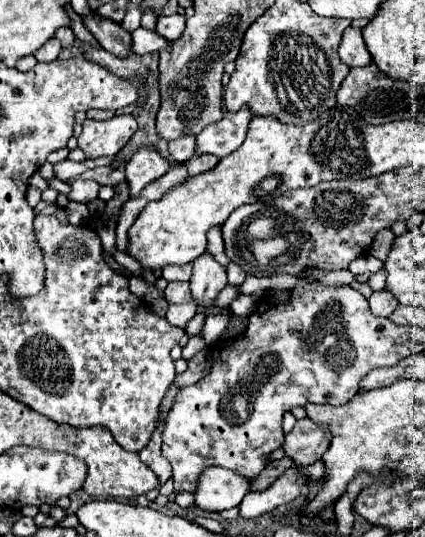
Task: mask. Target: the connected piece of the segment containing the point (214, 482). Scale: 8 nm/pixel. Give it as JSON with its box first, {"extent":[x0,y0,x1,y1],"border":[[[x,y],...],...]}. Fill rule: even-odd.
{"extent":[194,467,250,513],"border":[[[208,467],[200,477],[194,497],[200,509],[218,513],[240,505],[240,499],[246,493],[250,493],[250,481],[242,475],[222,467]]]}

